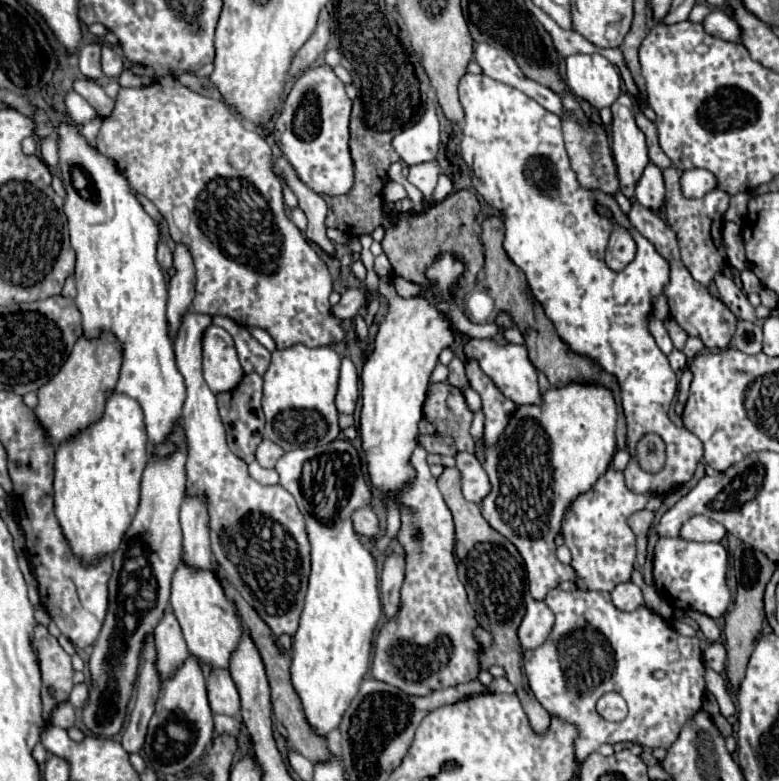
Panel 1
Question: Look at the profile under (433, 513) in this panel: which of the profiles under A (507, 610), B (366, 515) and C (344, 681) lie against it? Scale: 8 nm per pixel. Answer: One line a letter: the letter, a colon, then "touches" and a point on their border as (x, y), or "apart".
A: touches (453, 552)
B: apart
C: touches (372, 652)

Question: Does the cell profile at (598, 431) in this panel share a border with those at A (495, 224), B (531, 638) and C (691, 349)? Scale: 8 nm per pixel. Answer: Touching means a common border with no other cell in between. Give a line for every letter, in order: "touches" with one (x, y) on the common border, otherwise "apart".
A: touches (604, 386)
B: touches (535, 599)
C: apart

